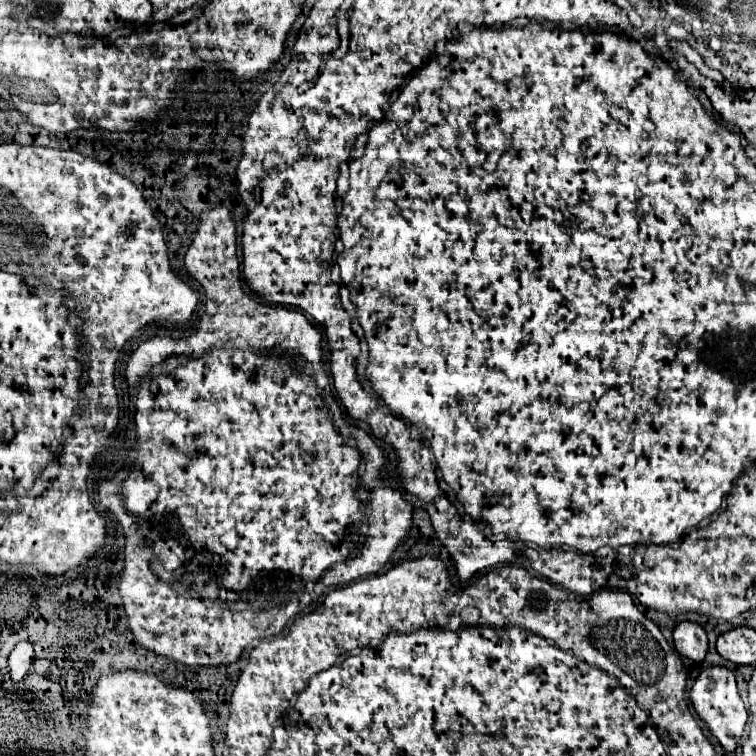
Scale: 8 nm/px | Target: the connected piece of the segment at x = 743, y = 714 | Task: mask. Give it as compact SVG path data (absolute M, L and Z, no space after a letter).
M708 667L700 673L700 677L696 679L692 691L690 691L690 699L692 705L698 713L698 717L706 723L708 731L718 739L718 743L728 751L736 751L736 747L740 745L742 733L744 733L744 725L748 721L748 711L738 695L736 689L736 679L734 673L726 667Z

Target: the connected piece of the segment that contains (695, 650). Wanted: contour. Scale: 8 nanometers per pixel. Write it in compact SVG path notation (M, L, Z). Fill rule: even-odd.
M682 621L674 629L674 647L680 655L700 663L708 651L708 639L704 629L698 623Z

